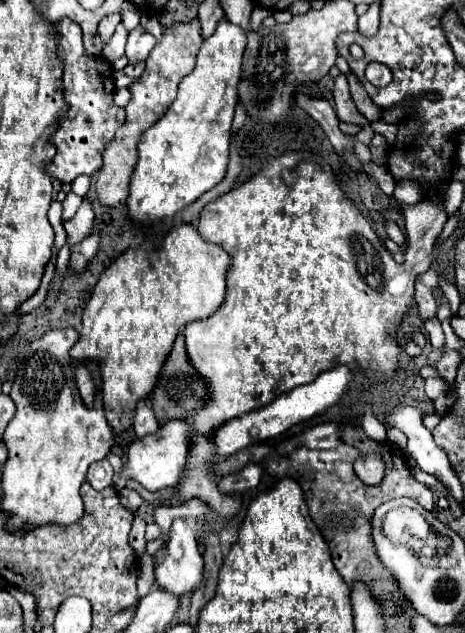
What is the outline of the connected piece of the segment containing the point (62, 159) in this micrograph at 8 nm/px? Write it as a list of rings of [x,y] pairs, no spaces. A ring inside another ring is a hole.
[[[62,18],[54,24],[58,32],[58,58],[64,62],[64,76],[60,90],[64,92],[64,102],[68,104],[68,112],[62,116],[56,132],[52,134],[52,144],[56,148],[54,158],[46,164],[44,172],[50,178],[60,180],[62,184],[70,184],[80,174],[94,174],[102,166],[102,150],[114,138],[116,130],[124,124],[124,108],[118,108],[112,100],[116,90],[114,86],[114,70],[110,62],[102,58],[92,58],[84,52],[82,46],[82,30],[70,18]]]

